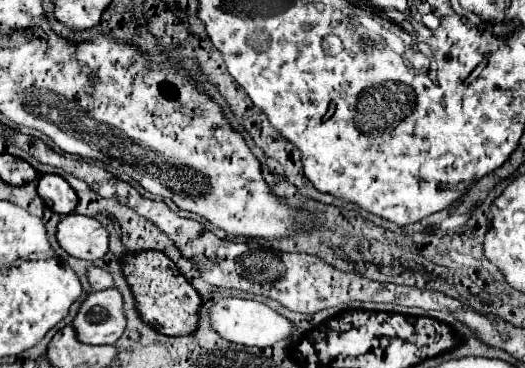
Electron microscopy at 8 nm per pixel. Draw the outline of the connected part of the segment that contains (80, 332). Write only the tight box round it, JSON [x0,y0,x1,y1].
[73,288,125,344]

